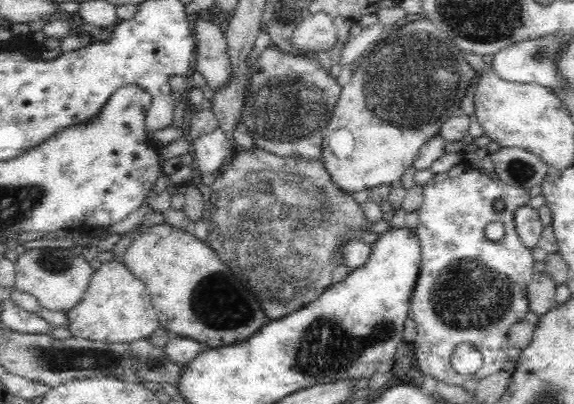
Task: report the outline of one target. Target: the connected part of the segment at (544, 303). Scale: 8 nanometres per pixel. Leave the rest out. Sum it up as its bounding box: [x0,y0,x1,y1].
[527,271,557,317]

